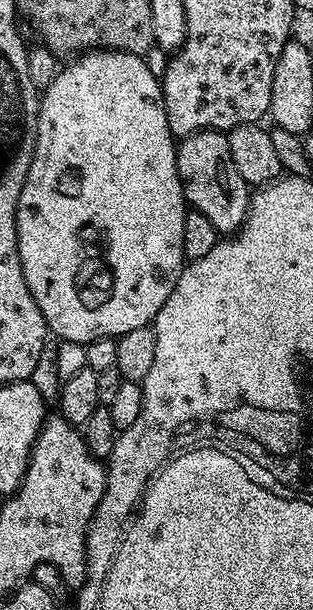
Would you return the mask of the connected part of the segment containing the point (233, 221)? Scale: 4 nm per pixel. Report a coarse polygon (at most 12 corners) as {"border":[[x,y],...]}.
{"border":[[196,130],[175,163],[186,205],[220,235],[243,227],[252,191],[227,134]]}

